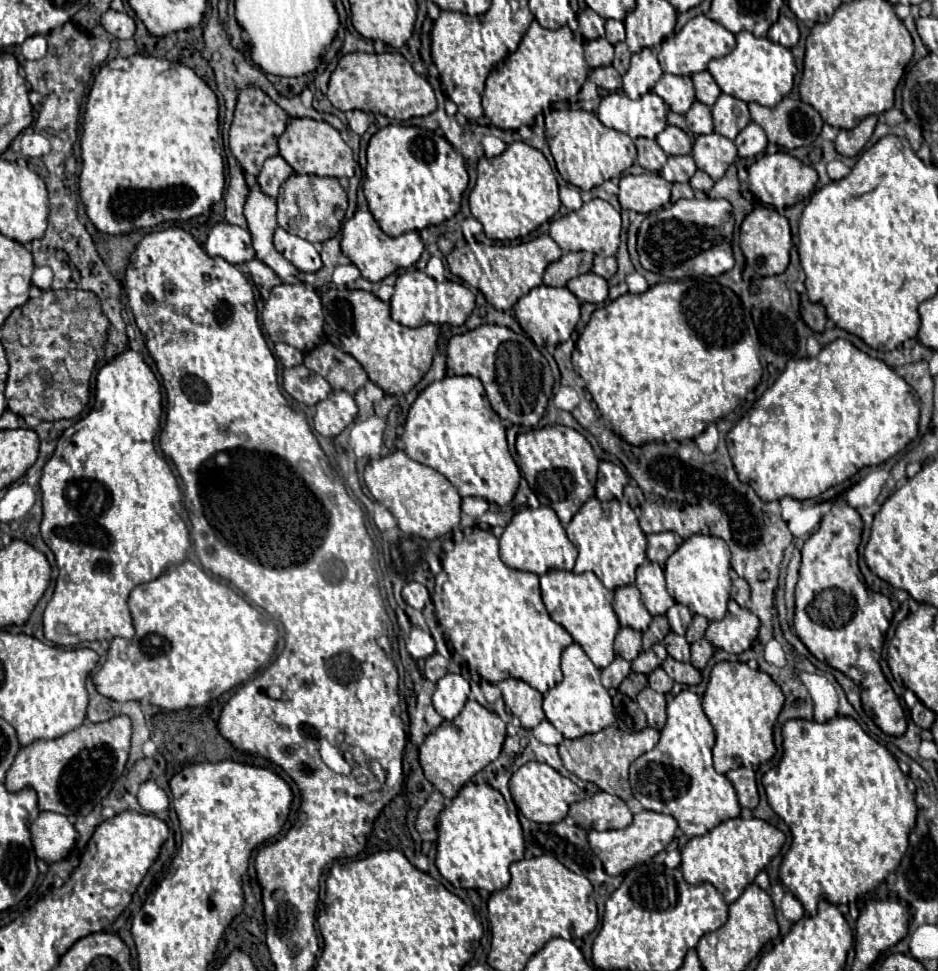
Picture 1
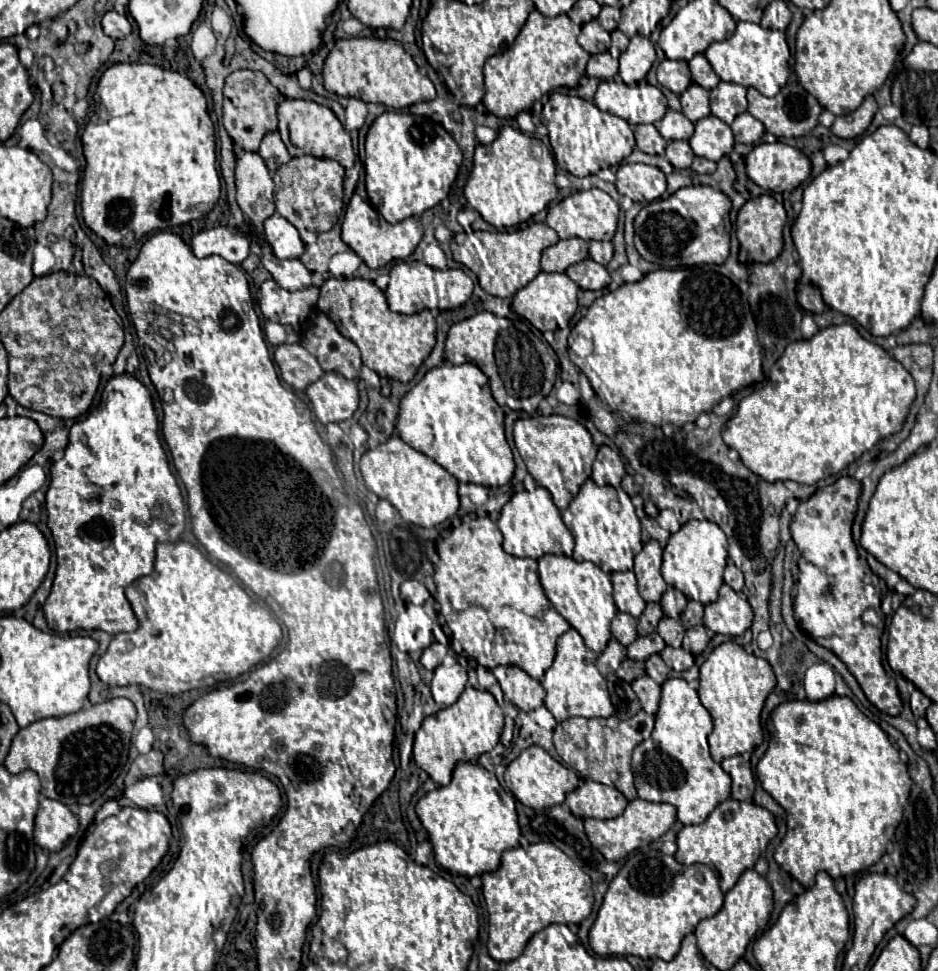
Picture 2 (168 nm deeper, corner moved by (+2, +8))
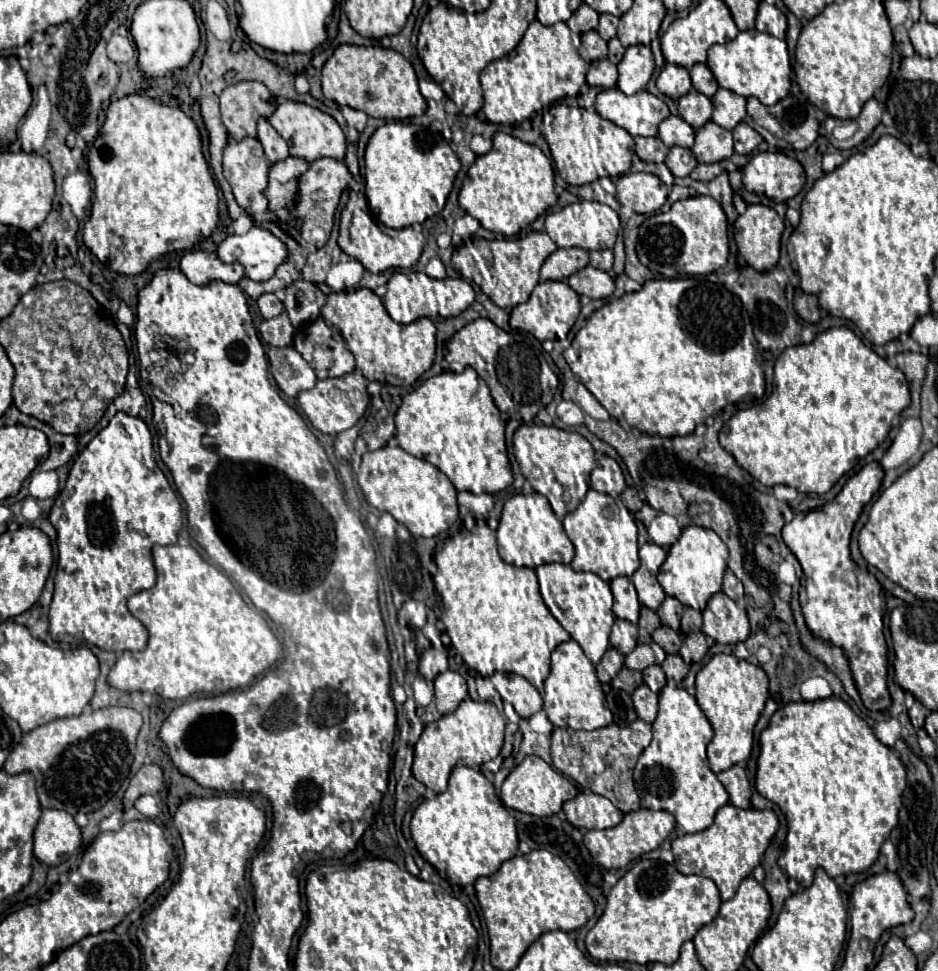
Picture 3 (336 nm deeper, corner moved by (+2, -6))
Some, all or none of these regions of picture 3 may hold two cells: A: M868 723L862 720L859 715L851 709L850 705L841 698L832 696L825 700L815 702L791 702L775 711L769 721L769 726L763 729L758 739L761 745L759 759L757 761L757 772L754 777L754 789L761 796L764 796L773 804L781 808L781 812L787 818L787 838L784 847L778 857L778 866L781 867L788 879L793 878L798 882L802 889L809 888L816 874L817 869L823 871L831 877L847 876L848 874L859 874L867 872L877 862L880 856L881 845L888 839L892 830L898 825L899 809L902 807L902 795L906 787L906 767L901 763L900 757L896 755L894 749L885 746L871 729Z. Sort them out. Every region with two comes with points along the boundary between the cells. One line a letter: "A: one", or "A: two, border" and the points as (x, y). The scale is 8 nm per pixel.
A: one

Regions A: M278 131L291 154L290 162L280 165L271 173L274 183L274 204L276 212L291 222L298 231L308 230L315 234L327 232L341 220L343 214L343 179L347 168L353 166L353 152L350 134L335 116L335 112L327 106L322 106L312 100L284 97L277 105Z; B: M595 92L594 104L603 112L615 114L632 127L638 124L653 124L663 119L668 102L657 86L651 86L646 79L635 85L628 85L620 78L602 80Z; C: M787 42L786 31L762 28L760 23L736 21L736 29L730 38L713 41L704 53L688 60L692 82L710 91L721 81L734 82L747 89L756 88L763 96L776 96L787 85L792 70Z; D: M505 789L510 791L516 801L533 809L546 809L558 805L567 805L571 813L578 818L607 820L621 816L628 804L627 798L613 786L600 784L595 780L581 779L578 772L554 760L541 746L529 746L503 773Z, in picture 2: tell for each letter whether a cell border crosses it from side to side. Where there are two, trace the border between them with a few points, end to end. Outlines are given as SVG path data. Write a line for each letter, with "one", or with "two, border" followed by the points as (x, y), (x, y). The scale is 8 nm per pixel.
A: two, border (292, 157), (306, 154), (317, 157), (330, 157), (345, 169)
B: one
C: two, border (704, 52), (706, 60), (721, 80)
D: two, border (581, 779), (565, 795), (564, 804)

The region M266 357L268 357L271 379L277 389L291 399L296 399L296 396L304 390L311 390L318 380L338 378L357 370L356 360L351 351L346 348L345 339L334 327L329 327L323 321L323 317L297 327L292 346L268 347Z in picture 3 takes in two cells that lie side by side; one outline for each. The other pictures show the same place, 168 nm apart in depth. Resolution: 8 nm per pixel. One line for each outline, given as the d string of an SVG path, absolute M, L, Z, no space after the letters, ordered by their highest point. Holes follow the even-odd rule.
M323 317L297 327L292 347L315 370L318 380L338 378L357 370L345 339L334 327L329 327Z
M268 347L266 357L271 379L277 389L289 398L296 399L300 392L311 390L317 384L315 370L294 347Z

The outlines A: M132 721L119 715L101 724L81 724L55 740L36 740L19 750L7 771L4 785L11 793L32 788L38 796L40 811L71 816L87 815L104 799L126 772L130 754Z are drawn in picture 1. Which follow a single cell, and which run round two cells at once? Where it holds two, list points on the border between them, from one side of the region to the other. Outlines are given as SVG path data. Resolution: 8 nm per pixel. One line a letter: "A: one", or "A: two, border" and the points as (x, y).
A: one

